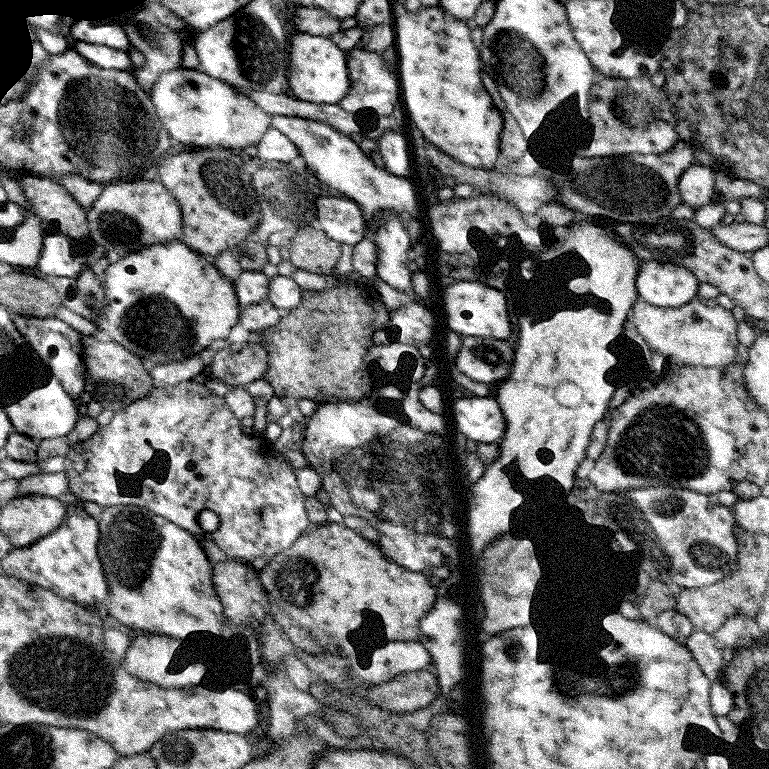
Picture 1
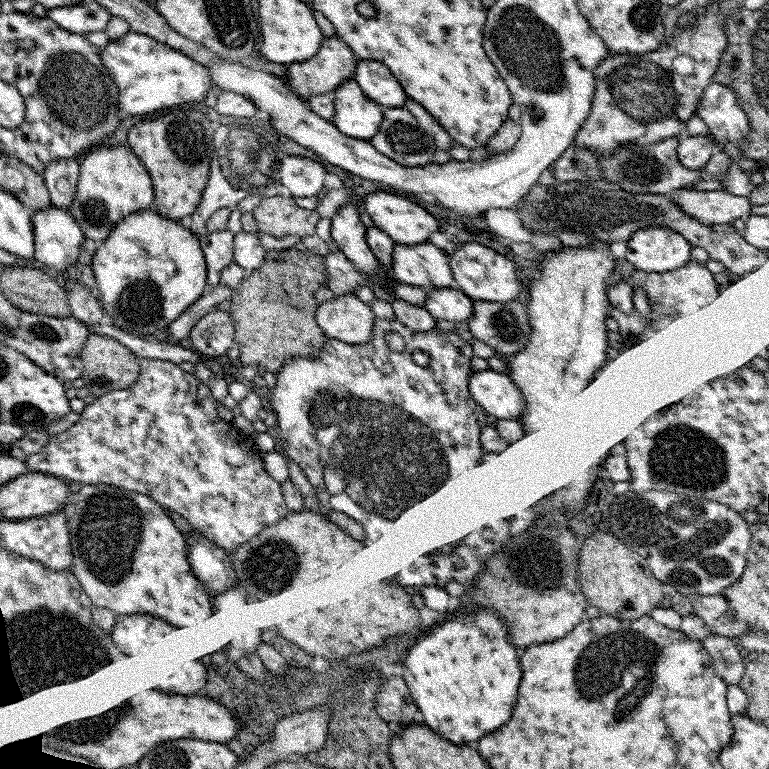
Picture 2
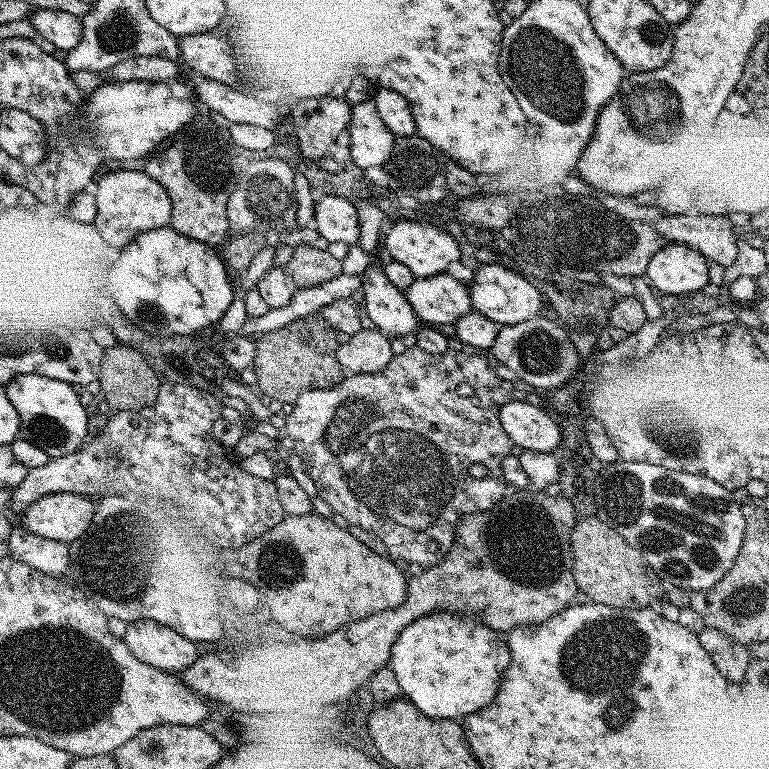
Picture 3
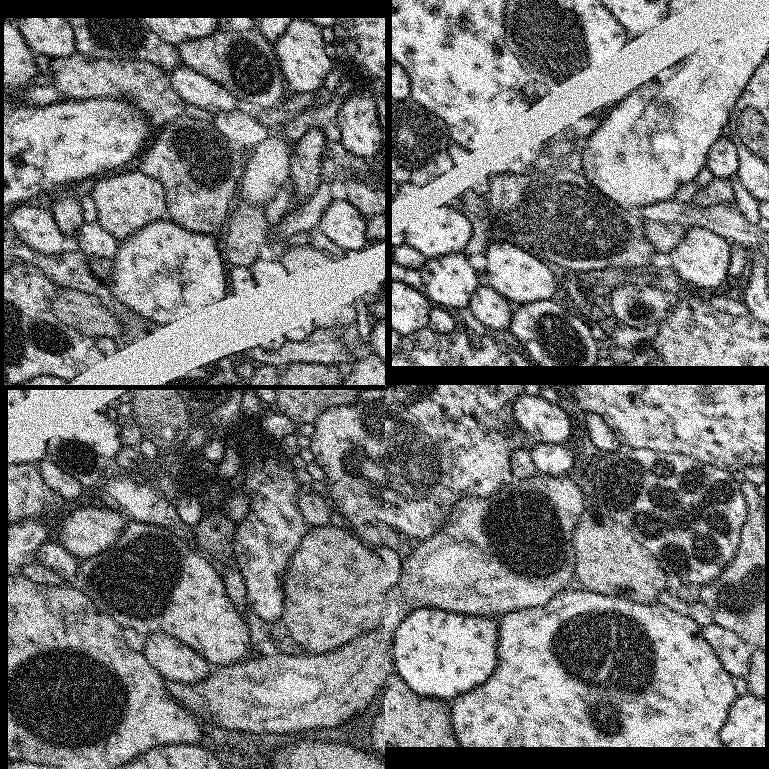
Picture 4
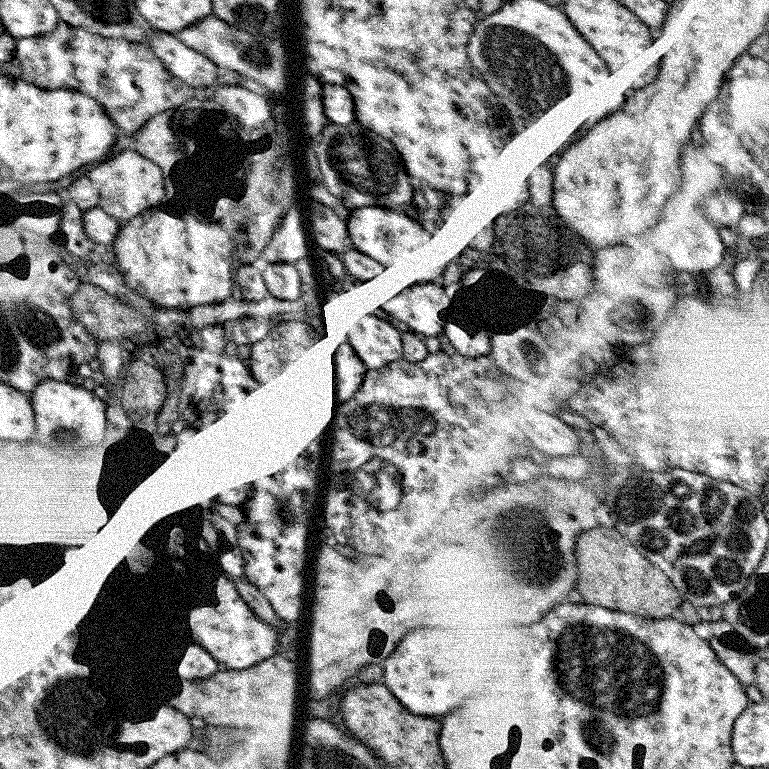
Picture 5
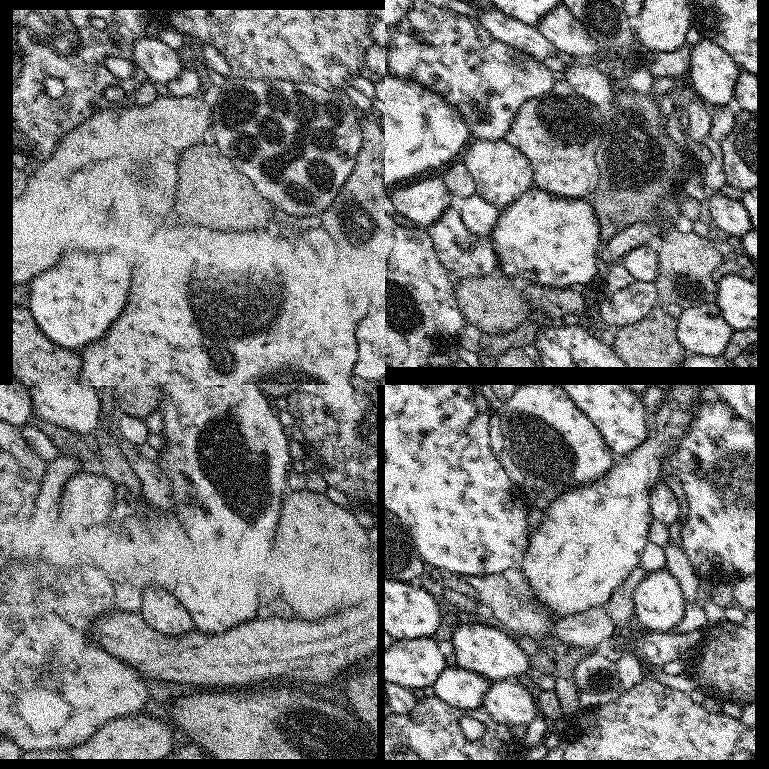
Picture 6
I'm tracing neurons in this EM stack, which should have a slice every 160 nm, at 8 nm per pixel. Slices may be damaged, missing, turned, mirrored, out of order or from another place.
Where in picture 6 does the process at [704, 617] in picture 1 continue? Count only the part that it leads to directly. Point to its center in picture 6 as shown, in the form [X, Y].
[359, 221]

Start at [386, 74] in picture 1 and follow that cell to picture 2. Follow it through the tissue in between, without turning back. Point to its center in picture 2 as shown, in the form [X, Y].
[321, 76]

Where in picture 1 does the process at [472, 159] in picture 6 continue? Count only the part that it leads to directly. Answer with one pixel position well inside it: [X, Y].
[130, 216]

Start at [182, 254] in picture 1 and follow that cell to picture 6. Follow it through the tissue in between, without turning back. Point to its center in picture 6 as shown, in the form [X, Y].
[548, 240]

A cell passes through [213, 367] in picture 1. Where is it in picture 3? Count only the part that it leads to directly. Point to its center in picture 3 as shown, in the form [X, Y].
[238, 353]

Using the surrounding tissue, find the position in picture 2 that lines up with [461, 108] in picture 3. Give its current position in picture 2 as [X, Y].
[446, 82]

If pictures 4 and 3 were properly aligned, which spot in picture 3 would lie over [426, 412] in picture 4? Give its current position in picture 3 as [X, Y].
[424, 423]

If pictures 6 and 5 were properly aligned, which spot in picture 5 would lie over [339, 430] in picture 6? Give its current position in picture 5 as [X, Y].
[351, 475]

